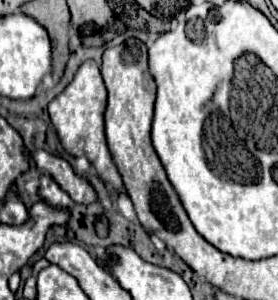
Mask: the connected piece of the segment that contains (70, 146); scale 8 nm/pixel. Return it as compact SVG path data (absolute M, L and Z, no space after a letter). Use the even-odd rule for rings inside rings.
M86 60L78 72L74 74L72 82L48 104L50 120L58 132L58 138L66 152L74 156L86 156L96 172L102 176L106 186L120 190L122 178L118 168L108 152L106 136L104 136L104 110L106 110L106 86L100 78L100 66L94 60Z

